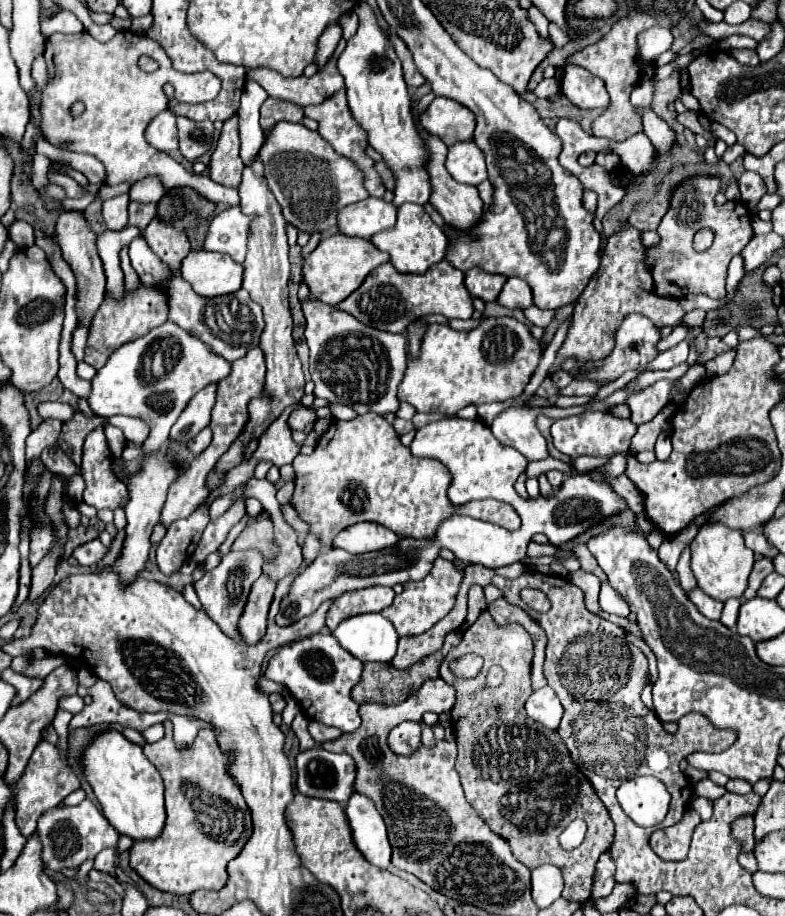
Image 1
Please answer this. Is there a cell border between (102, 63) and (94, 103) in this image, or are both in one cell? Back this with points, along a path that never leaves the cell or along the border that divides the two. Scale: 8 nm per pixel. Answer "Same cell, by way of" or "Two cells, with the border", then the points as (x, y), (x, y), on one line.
Same cell, by way of (98, 83)

